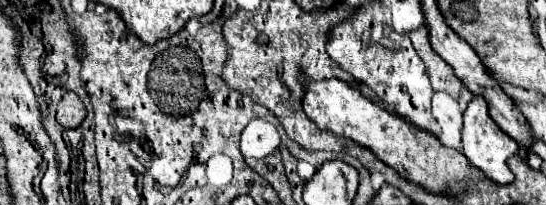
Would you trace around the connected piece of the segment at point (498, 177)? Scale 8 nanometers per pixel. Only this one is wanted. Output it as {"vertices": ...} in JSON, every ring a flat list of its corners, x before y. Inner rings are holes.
{"vertices":[[474,97,466,111,464,111,464,129,462,129,462,151,466,155,466,159,470,161,470,165,478,167,488,179,492,179,494,183,510,183,514,179,512,171,506,167,506,159,512,157,518,151,518,143,514,139,510,139,490,117,488,117,488,105,484,101,484,97]]}

